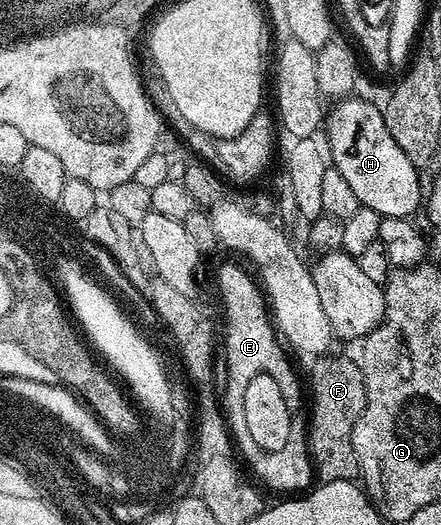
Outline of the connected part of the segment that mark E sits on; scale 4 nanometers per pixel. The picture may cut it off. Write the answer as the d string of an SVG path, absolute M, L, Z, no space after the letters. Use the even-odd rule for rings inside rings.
M224 265L216 273L216 289L220 292L220 301L224 304L224 399L222 395L222 414L227 422L229 434L242 429L242 421L246 421L246 411L242 411L242 399L250 379L254 375L265 373L278 383L282 395L290 403L299 402L300 385L302 389L302 377L292 370L288 357L284 354L285 346L274 328L273 319L270 316L269 306L266 304L265 294L258 284L257 278L247 273L240 265Z

